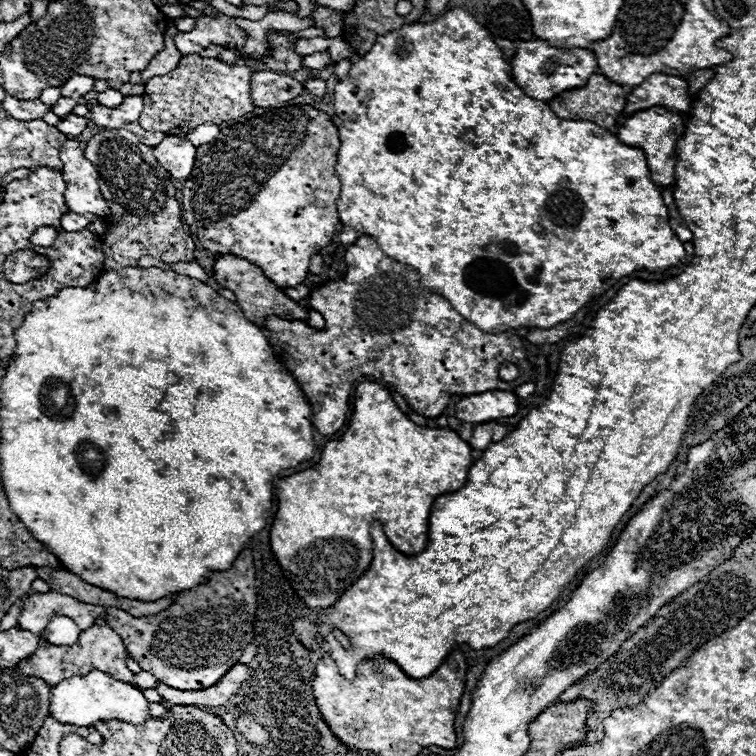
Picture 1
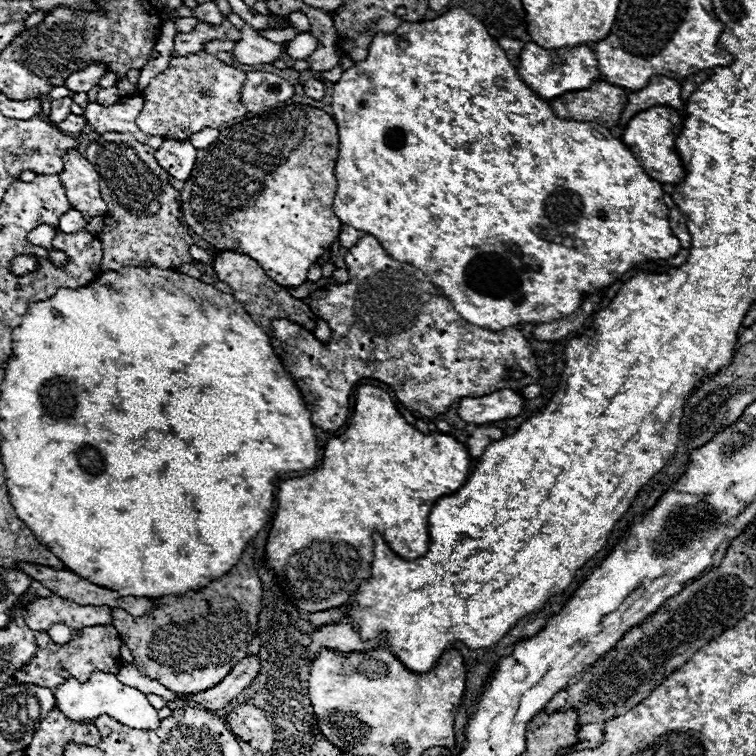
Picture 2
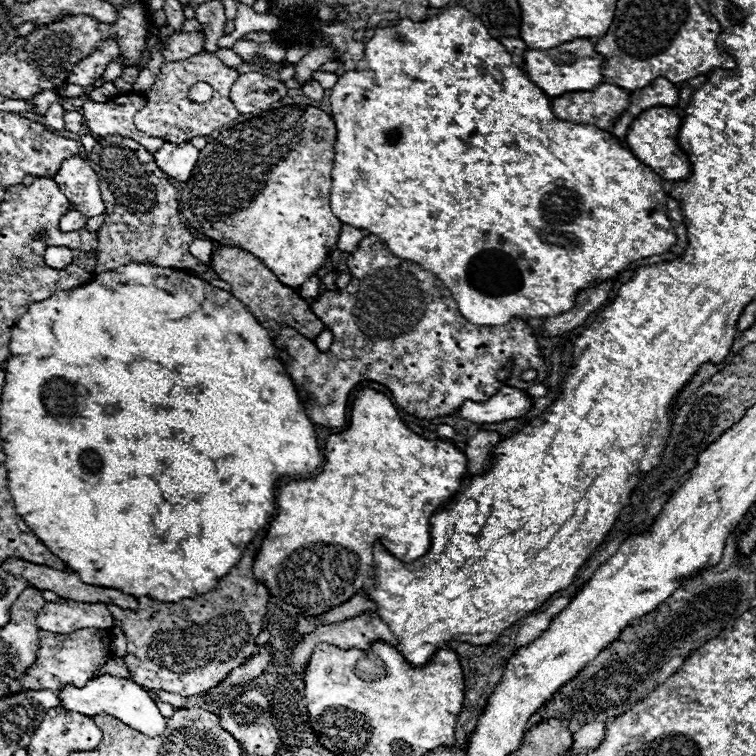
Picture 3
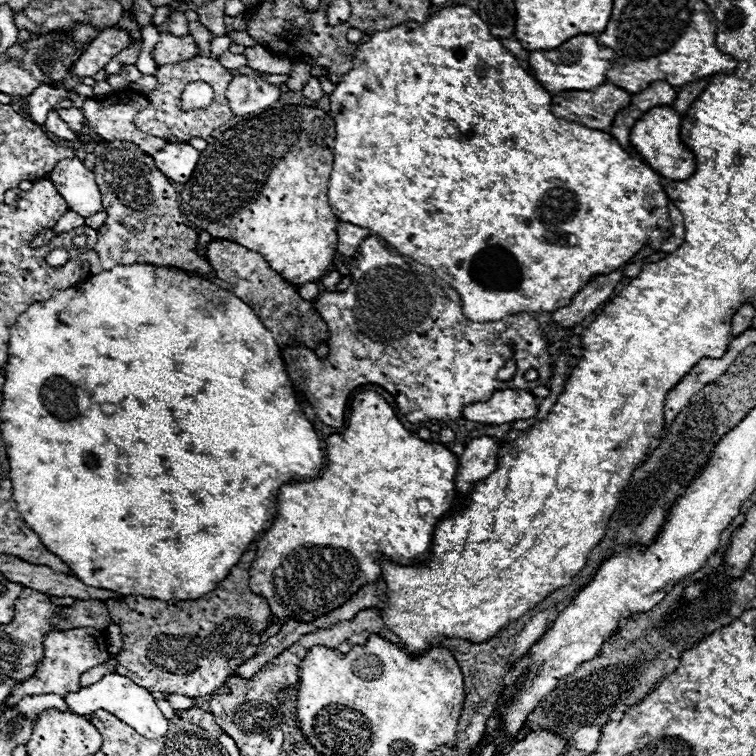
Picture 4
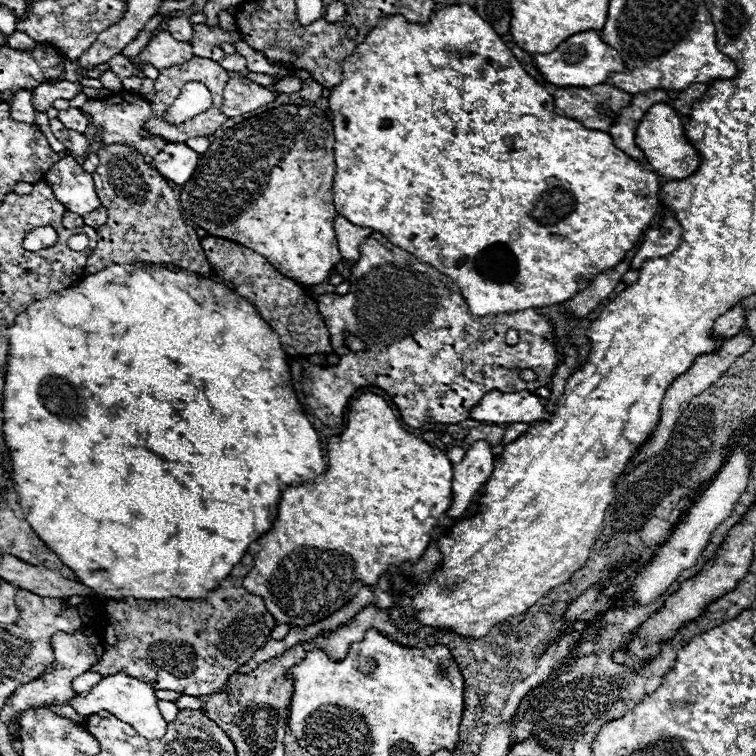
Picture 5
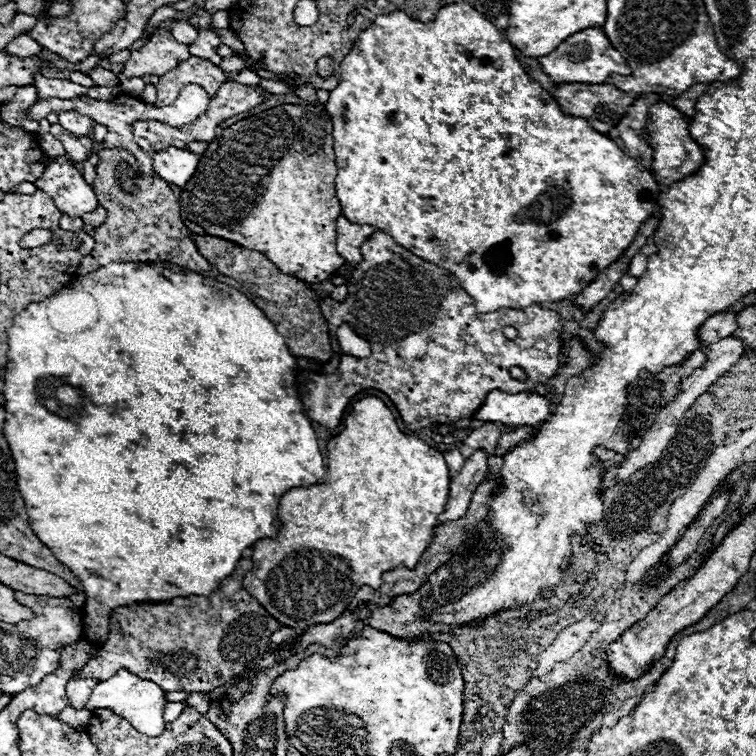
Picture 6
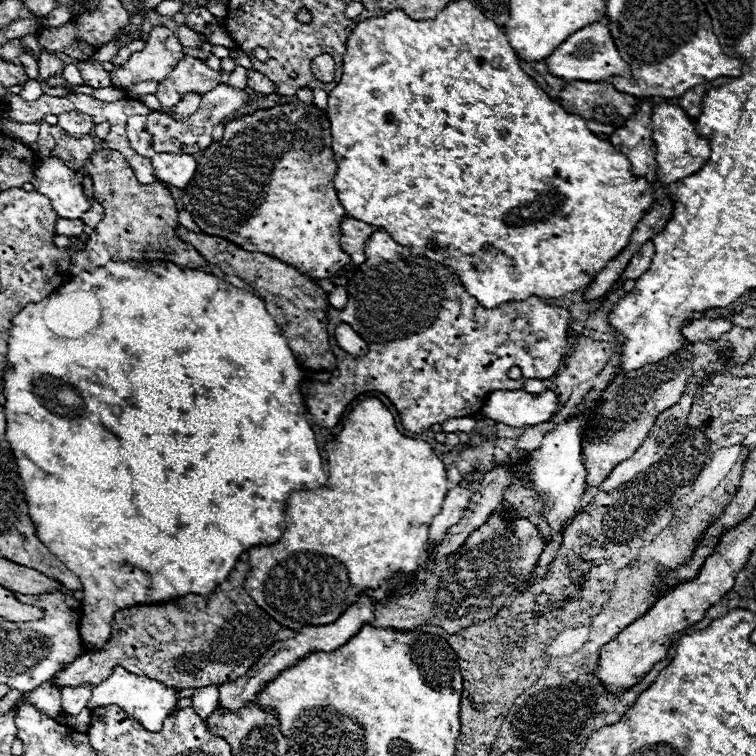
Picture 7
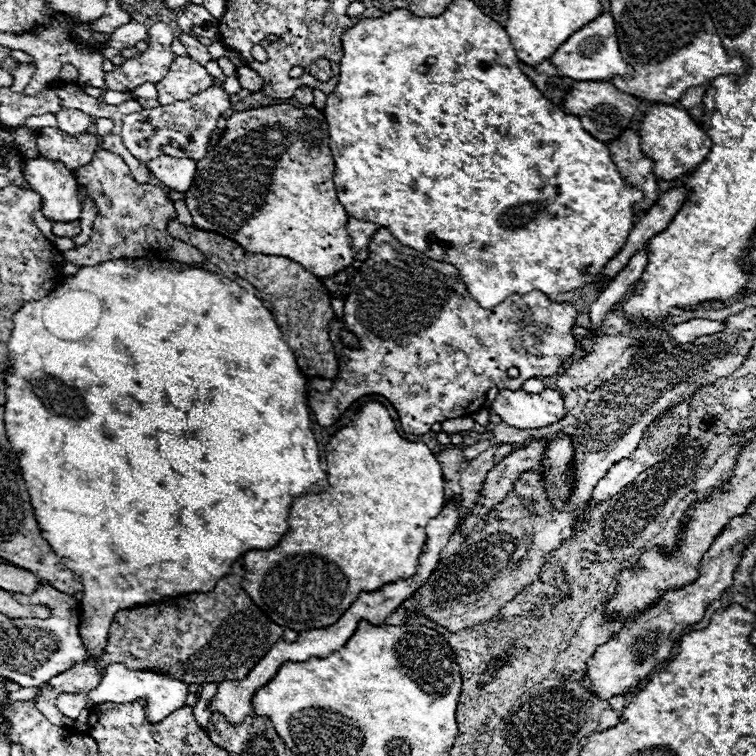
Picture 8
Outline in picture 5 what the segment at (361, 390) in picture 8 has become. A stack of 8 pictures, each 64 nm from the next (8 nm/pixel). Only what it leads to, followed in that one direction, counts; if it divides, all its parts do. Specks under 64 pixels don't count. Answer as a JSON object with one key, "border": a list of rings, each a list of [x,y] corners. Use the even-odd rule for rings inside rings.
{"border":[[[368,238],[360,246],[360,260],[352,266],[352,282],[350,292],[344,296],[324,294],[320,296],[318,310],[324,316],[324,322],[330,330],[330,344],[334,352],[340,356],[338,366],[322,368],[322,366],[300,366],[300,358],[290,356],[290,372],[292,384],[298,394],[298,400],[304,408],[316,416],[322,424],[330,428],[338,428],[344,418],[344,408],[348,398],[362,386],[378,386],[382,388],[398,406],[404,424],[410,428],[422,428],[430,422],[442,424],[458,424],[468,420],[468,412],[482,400],[484,394],[492,390],[500,392],[534,392],[540,386],[546,386],[554,370],[558,368],[556,348],[554,348],[554,324],[538,314],[534,308],[510,312],[504,316],[472,316],[468,314],[466,300],[456,286],[456,282],[444,274],[436,274],[438,270],[416,260],[412,254],[402,248],[384,248],[376,238]],[[344,330],[352,332],[360,340],[366,342],[368,350],[364,354],[352,354],[344,346]],[[506,330],[518,330],[518,344],[508,346],[504,336]],[[530,368],[536,372],[536,382],[520,380],[518,372]]]}

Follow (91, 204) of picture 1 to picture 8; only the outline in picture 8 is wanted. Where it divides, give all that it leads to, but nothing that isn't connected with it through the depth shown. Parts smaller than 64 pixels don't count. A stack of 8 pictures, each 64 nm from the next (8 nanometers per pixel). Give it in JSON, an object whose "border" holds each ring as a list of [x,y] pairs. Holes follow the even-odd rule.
{"border":[[[24,158],[24,178],[42,198],[42,214],[52,222],[76,222],[82,212],[74,174],[52,160]]]}

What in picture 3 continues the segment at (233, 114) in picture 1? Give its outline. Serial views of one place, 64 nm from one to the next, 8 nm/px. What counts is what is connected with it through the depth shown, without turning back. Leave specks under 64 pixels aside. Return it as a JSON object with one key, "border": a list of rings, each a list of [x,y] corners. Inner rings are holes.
{"border":[[[200,52],[180,62],[166,62],[164,68],[160,68],[156,84],[146,94],[146,106],[134,116],[134,124],[148,136],[158,136],[172,144],[190,142],[190,138],[194,136],[210,136],[214,130],[240,116],[230,100],[230,88],[236,78],[238,72],[224,66],[218,56],[210,52]],[[196,82],[206,82],[214,88],[214,98],[210,102],[194,104],[192,100],[188,100],[188,88]]]}

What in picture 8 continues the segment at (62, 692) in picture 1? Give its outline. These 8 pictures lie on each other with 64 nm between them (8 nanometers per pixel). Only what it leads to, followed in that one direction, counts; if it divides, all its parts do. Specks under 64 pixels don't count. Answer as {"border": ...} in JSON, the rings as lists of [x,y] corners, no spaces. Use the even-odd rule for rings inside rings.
{"border":[[[110,664],[110,668],[104,670],[104,680],[88,694],[90,704],[102,704],[102,702],[114,702],[114,704],[128,704],[138,698],[146,698],[146,716],[150,722],[160,722],[164,716],[172,714],[174,710],[180,710],[186,706],[188,696],[188,684],[182,680],[176,680],[174,676],[152,672],[152,670],[130,670],[124,664]]]}

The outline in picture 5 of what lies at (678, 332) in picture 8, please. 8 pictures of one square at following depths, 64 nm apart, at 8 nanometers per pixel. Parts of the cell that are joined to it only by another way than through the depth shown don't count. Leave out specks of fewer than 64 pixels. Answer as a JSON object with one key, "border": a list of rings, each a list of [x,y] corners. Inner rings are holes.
{"border":[[[736,306],[736,308],[728,310],[724,316],[716,318],[714,328],[712,328],[716,338],[730,338],[742,330],[744,330],[744,308],[740,308],[740,306]]]}

